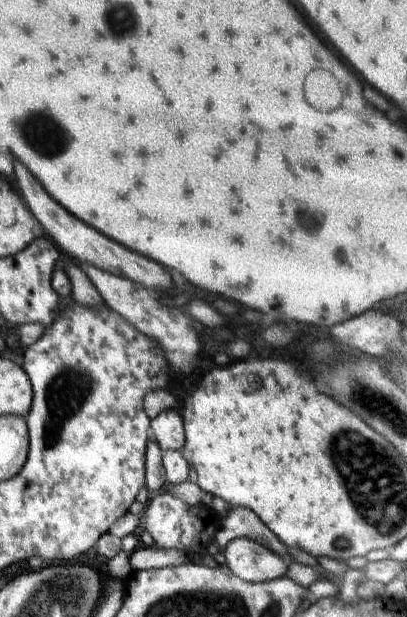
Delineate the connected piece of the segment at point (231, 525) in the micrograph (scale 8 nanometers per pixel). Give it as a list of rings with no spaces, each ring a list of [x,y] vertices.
[[[236,507],[222,518],[220,529],[216,531],[215,535],[219,552],[224,553],[226,544],[238,537],[248,538],[262,544],[263,547],[267,547],[270,551],[276,553],[288,566],[293,563],[292,557],[286,549],[287,545],[284,545],[274,535],[274,532],[270,531],[266,524],[260,521],[259,517],[246,507]]]

